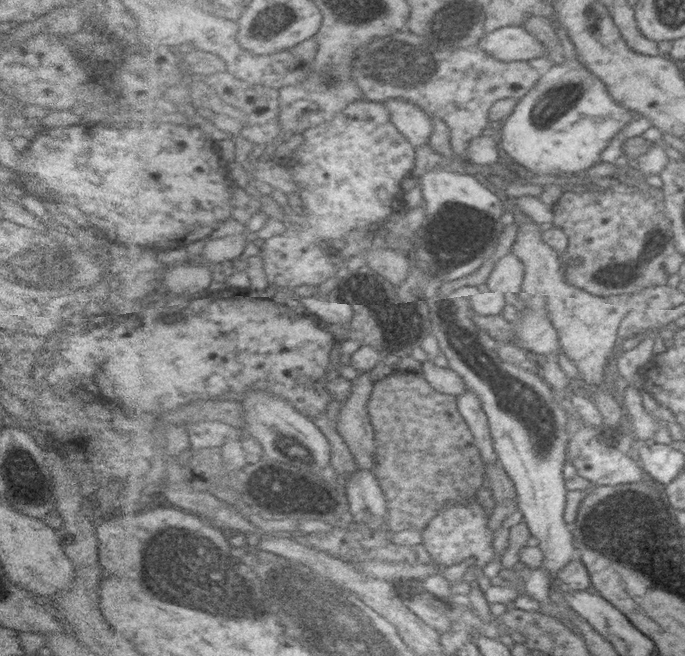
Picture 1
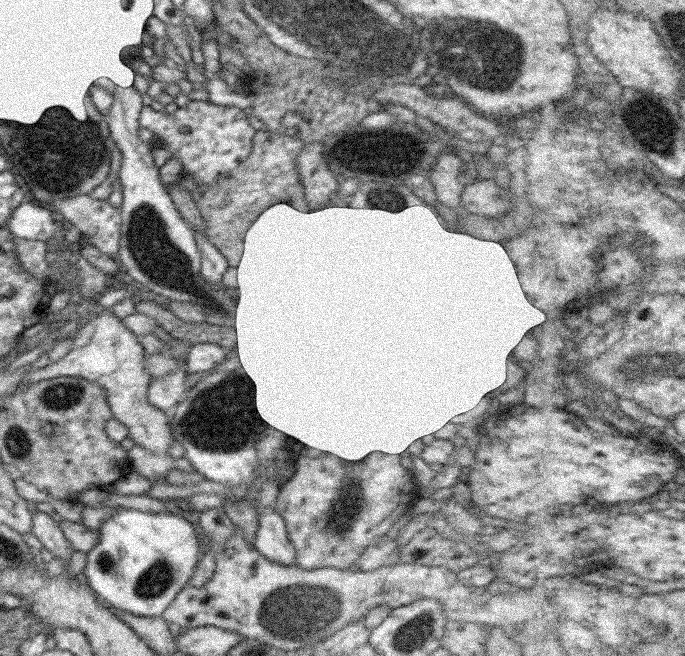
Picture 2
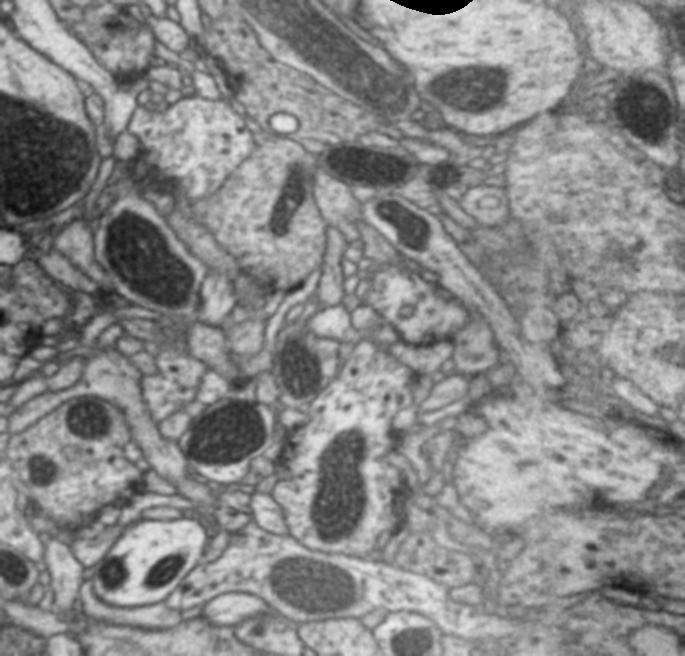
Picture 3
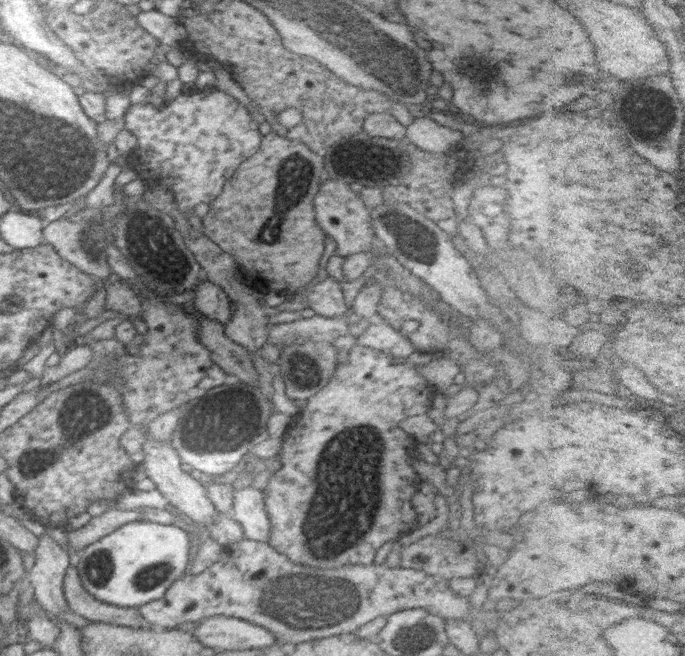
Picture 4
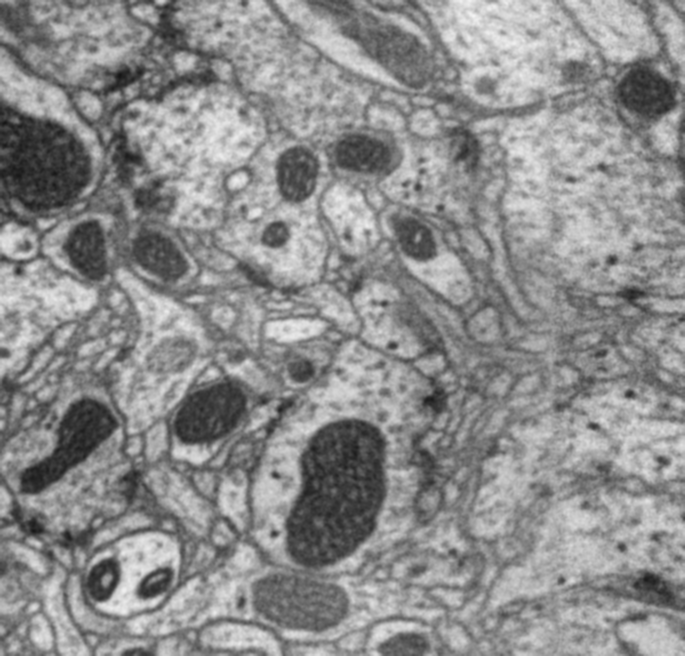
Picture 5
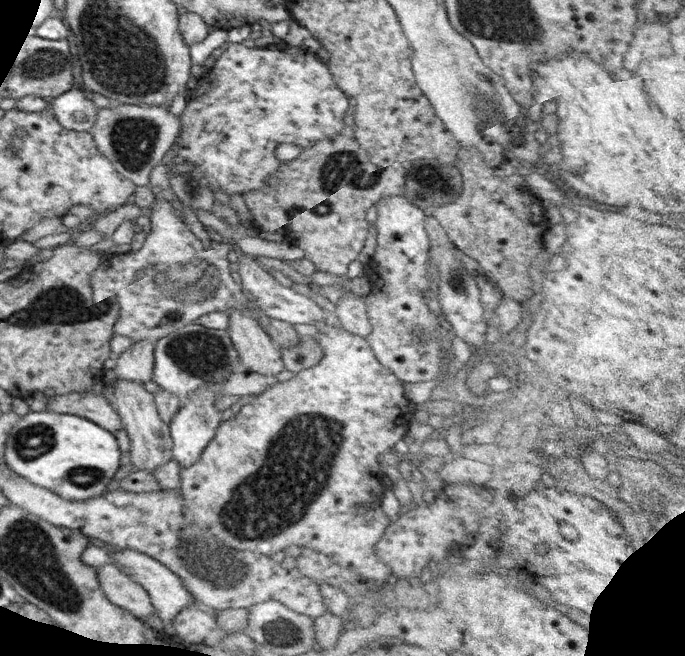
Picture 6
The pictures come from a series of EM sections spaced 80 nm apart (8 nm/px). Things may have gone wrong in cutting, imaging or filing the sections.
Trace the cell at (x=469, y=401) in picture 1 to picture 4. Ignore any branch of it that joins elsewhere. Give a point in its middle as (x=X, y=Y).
(x=213, y=302)

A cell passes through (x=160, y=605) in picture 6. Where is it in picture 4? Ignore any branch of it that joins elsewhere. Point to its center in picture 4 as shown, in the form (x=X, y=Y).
(x=222, y=634)

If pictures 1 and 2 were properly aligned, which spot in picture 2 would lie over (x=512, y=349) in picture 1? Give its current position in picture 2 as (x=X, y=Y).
(x=177, y=313)

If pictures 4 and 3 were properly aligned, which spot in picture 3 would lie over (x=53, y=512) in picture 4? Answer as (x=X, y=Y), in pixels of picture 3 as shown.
(x=65, y=525)

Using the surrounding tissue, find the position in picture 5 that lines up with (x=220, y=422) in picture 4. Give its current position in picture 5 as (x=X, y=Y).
(x=211, y=415)

